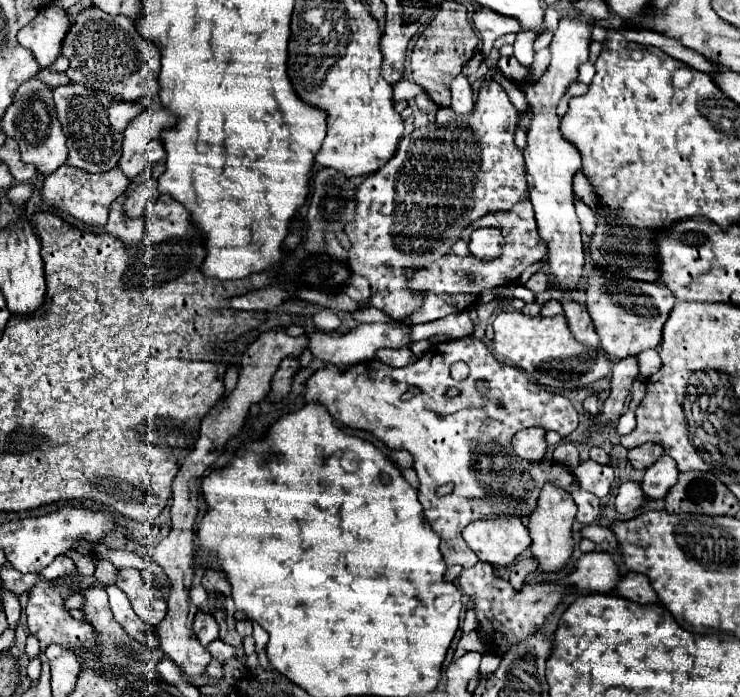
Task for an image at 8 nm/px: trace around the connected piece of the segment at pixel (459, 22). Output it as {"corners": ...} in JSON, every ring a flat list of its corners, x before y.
{"corners":[[440,13,434,21,424,29,424,33,416,39,410,55,412,79,432,97,438,107,450,107,450,83,462,71,464,63,474,57,478,49,478,37,466,21,466,17,458,17,456,13]]}

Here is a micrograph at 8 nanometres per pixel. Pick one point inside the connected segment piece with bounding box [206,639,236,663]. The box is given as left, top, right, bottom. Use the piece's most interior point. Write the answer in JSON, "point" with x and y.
{"point":[218,650]}

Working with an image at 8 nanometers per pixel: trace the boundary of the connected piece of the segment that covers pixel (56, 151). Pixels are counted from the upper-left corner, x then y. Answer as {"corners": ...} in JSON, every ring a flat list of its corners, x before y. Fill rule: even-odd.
{"corners":[[32,77,18,87,14,101,2,115,2,129,8,137,18,141,22,161,36,165,38,171,42,171,42,175,50,175,52,171,56,171,66,163,66,157,68,157,66,135,56,117,52,87,40,81,38,77]]}

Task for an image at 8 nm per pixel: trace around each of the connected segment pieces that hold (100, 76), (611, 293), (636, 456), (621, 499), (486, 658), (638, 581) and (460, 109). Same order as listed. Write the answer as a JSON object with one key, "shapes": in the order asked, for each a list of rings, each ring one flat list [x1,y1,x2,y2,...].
{"shapes":[[[88,7,82,11,64,39,62,55,70,59,70,69,66,75,74,83,110,93,118,101,138,101,160,91,158,49,140,35,132,19,126,19,122,15,112,17,104,11,98,11,98,7]],[[598,269,592,271,588,285,586,309,594,321,596,333,600,335,604,351,612,359,634,357,646,349,656,349,660,345,662,327,676,305,676,299,670,295,668,287,662,287,662,283,634,283,632,279,614,277,612,273,602,273]],[[646,443,642,447,636,447,636,449,630,449,628,451,628,459,632,463,634,469,640,469,640,471,646,471,650,465,654,465,660,457,664,455,662,447,658,447,656,443]],[[626,481,626,483,622,483,622,487,618,489,618,495,616,495,616,511,618,513,630,513,630,511,638,509,644,499,646,497,644,497,640,483]],[[486,653,482,657,480,664,480,674,482,677,490,677,492,673,499,667,501,657,494,656,494,653]],[[626,573,626,575,618,581,618,587,616,587,614,593,616,593,618,597,630,599,630,601,640,603,640,605,658,603,656,591,650,587,650,581,648,581,646,575,642,575,642,573]],[[458,75,452,83,452,109,456,113,468,113,474,107,472,87,464,75]]]}

